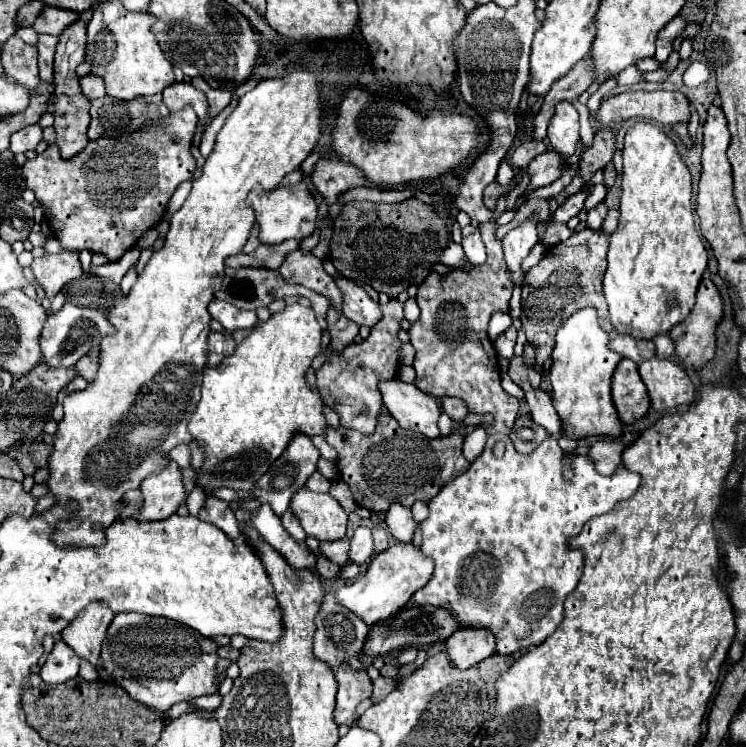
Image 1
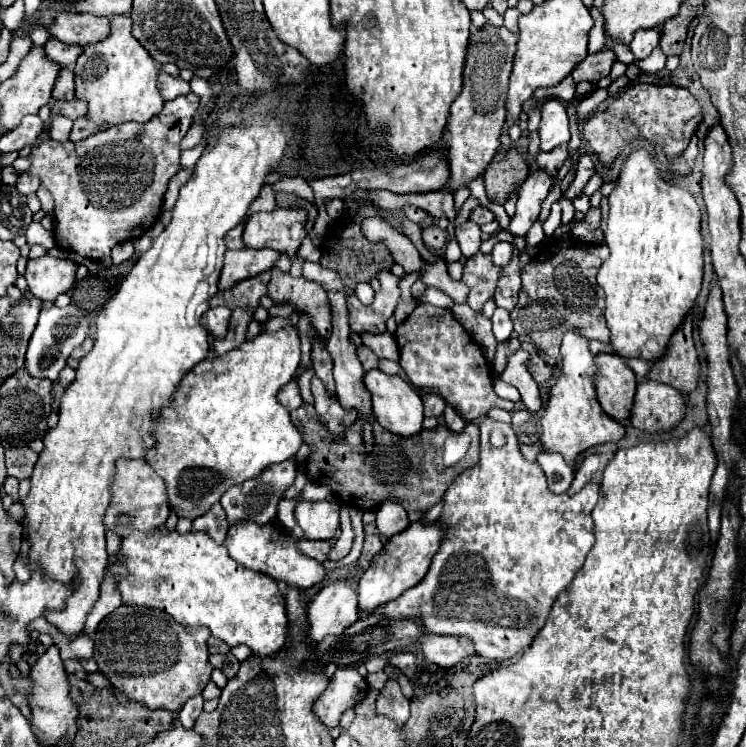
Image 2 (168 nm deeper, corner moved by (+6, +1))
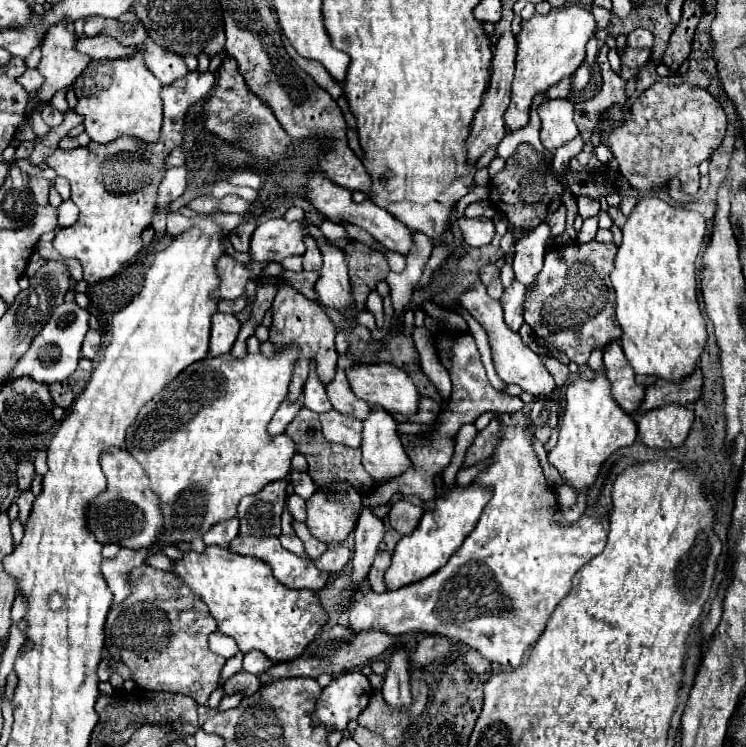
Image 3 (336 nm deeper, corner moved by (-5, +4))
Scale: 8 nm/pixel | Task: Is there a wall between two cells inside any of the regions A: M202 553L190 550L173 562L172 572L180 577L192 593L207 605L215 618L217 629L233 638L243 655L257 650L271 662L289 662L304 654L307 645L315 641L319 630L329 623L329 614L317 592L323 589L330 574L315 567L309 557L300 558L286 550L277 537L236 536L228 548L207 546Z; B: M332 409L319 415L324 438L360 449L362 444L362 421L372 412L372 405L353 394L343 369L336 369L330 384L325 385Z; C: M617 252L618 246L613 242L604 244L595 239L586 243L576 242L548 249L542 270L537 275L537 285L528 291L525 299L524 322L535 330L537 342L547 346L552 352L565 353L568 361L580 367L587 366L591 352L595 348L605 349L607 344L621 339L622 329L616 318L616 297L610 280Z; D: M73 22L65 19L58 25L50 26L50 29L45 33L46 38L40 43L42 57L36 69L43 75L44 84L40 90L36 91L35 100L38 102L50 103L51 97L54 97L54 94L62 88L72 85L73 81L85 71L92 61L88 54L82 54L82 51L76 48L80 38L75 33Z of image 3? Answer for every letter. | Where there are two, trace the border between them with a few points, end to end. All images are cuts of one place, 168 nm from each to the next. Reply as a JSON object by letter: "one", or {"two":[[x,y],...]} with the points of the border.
{"A":{"two":[[227,549],[258,557],[281,582],[293,588],[311,589],[315,593]]},"B":{"two":[[332,409],[347,414],[361,421]]},"C":"one","D":"one"}

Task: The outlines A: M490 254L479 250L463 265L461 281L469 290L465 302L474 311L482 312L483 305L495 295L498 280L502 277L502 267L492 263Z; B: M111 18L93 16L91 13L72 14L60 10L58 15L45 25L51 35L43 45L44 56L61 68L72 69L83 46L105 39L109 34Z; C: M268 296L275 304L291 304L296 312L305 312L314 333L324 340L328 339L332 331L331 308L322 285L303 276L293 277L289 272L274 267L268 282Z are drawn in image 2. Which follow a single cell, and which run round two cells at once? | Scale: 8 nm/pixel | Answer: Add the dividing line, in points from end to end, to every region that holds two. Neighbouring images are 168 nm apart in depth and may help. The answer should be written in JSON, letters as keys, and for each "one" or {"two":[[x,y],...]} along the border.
{"A":"one","B":{"two":[[51,37],[54,36],[68,44],[79,44],[82,46]]},"C":"one"}

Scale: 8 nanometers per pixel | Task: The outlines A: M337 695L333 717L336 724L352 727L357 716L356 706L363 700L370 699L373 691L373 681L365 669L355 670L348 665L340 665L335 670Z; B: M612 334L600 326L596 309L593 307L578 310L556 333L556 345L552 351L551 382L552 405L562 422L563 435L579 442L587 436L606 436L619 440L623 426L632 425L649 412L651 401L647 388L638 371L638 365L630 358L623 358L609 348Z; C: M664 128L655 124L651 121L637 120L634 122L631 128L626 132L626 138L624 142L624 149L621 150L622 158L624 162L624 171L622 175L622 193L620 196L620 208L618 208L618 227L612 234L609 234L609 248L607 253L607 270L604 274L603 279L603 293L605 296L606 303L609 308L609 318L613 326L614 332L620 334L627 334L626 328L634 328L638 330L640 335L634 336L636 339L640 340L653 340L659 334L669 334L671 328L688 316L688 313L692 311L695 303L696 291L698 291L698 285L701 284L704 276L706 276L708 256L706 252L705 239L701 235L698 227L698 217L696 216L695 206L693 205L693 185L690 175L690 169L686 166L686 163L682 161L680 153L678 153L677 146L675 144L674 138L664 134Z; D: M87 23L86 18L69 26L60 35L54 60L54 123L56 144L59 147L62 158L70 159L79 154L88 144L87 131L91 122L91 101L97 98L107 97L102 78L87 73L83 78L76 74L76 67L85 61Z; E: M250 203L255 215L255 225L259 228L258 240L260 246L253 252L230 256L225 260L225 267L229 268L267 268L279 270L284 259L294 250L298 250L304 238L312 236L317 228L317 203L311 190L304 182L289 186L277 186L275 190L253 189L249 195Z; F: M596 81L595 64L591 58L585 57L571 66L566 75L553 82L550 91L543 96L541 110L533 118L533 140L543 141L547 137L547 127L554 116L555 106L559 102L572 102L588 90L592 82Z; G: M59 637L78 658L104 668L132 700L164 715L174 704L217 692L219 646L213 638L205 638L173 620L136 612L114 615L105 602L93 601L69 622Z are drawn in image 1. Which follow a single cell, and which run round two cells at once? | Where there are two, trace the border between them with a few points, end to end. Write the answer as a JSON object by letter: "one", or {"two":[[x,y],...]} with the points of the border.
{"A":"one","B":{"two":[[622,357],[613,369],[610,394],[617,416],[624,425]]},"C":"one","D":{"two":[[79,78],[81,92],[90,101]]},"E":{"two":[[261,243],[277,244],[291,239],[298,243]]},"F":"one","G":{"two":[[114,615],[107,626],[105,636],[101,642],[99,653],[100,665]]}}

